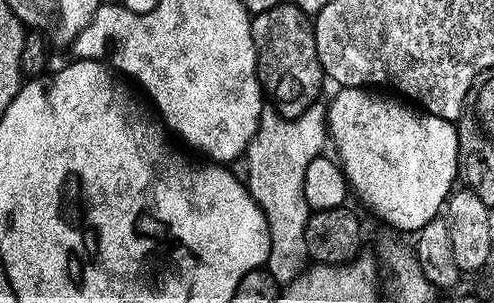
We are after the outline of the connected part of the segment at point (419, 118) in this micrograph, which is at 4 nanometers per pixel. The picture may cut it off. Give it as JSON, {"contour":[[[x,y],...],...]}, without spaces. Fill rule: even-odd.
{"contour":[[[342,87],[337,92],[328,101],[328,137],[353,196],[355,193],[380,220],[387,221],[394,229],[410,234],[423,229],[443,212],[456,185],[457,124],[401,100],[377,97],[374,94],[377,92],[366,87]]]}

